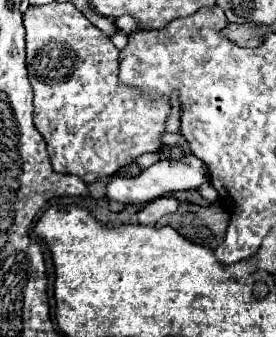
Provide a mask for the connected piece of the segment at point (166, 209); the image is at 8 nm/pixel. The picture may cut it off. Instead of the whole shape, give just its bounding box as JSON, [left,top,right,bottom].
[138,197,178,225]

